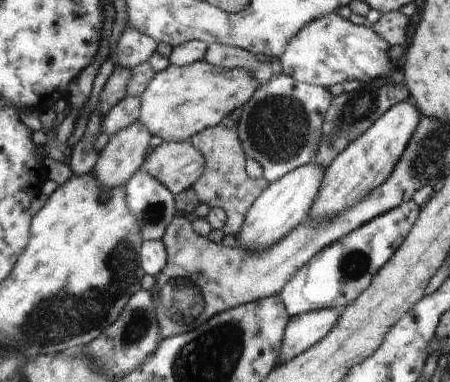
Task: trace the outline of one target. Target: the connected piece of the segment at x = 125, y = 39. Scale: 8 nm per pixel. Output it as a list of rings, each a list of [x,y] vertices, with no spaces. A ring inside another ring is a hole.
[[[129,28],[119,33],[117,44],[111,51],[111,58],[116,66],[133,68],[140,63],[147,62],[158,46],[157,41],[140,31]]]

